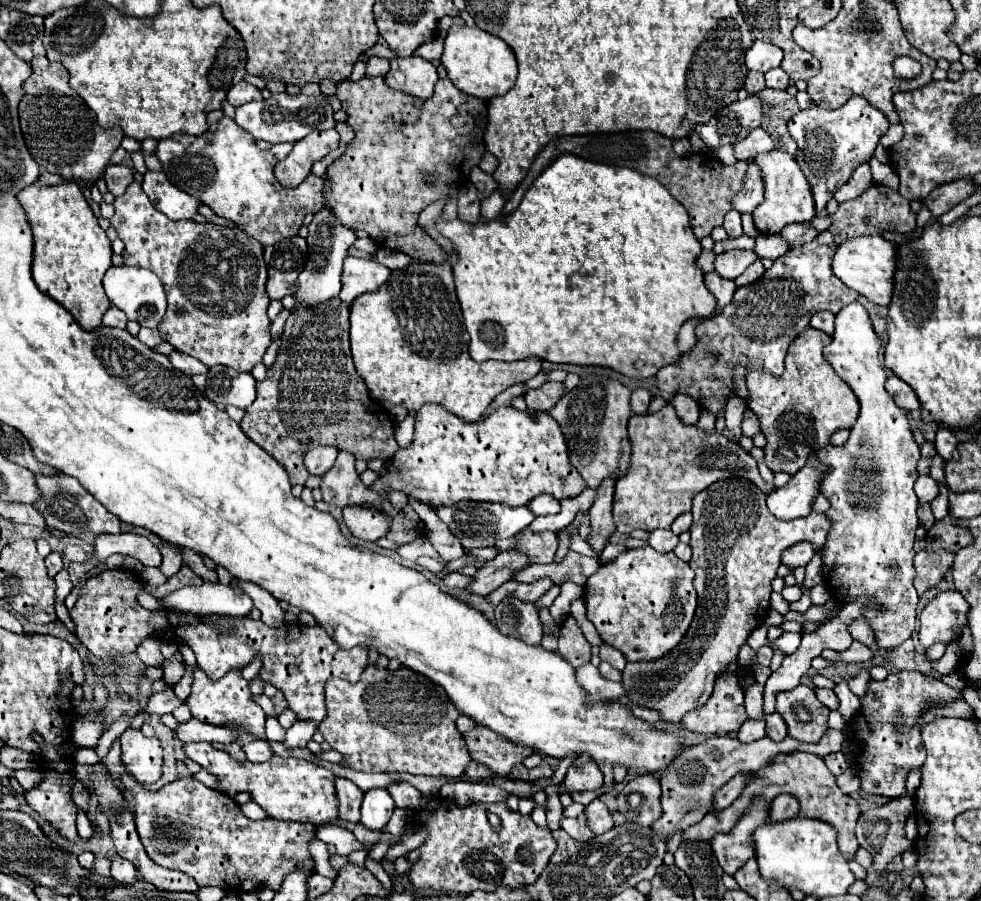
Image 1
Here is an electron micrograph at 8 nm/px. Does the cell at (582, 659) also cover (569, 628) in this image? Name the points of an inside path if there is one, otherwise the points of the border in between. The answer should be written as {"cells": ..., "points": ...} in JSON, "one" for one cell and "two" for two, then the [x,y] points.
{"cells":"one","points":[[578,643]]}

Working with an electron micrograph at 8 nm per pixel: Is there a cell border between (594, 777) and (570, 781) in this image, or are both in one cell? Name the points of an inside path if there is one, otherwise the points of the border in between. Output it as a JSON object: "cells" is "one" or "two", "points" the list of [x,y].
{"cells":"one","points":[[582,780]]}

